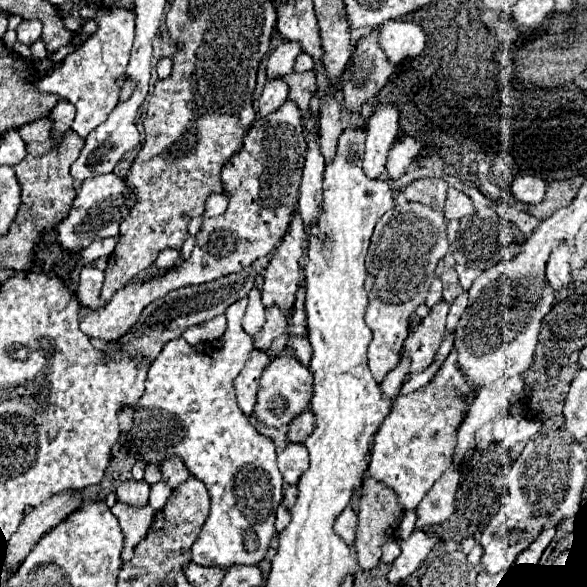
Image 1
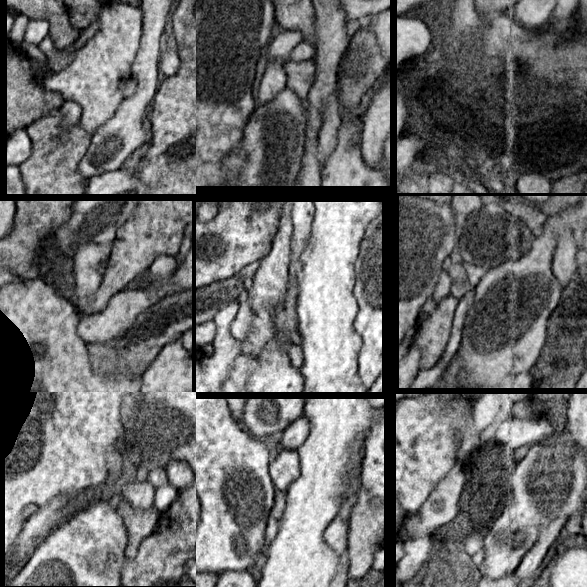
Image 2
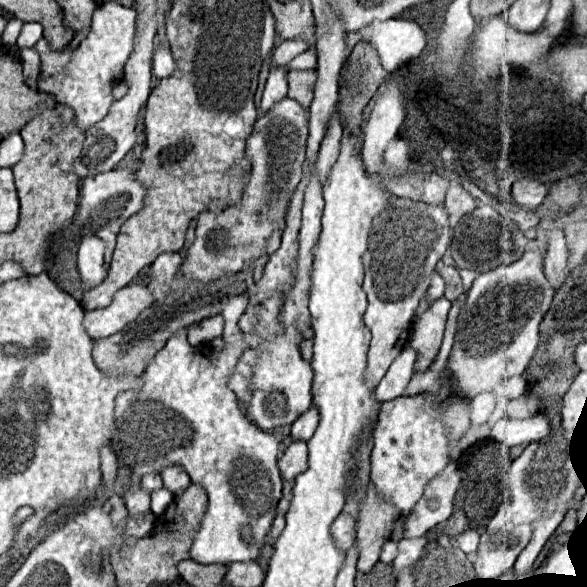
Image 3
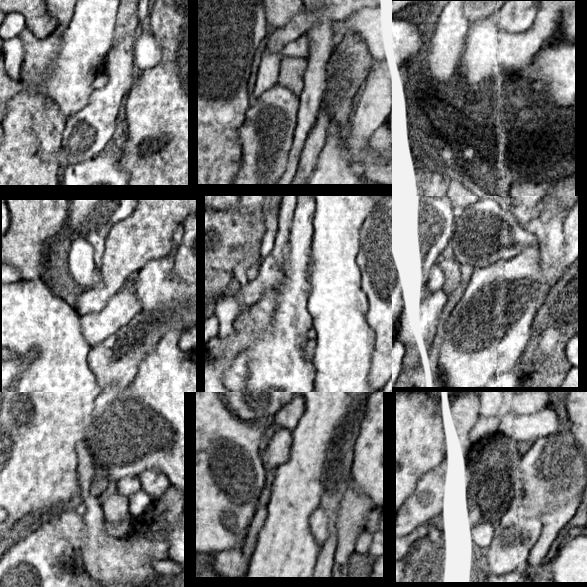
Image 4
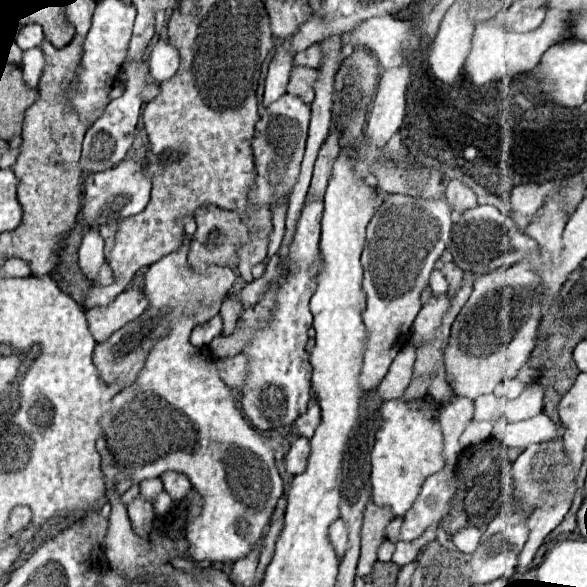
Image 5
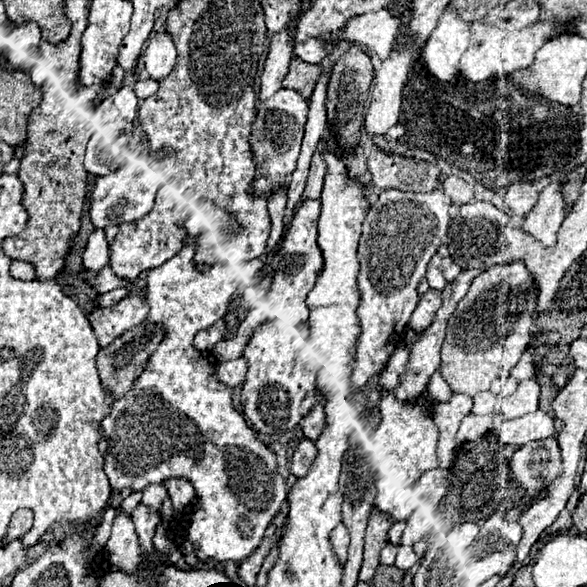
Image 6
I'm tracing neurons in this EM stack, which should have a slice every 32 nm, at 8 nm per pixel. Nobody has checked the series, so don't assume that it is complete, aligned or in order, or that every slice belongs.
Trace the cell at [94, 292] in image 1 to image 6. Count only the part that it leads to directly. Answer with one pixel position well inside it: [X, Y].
[95, 256]

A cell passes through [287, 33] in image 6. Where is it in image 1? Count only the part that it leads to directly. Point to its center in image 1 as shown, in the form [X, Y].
[275, 96]

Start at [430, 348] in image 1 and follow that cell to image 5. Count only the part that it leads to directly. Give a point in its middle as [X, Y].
[428, 322]

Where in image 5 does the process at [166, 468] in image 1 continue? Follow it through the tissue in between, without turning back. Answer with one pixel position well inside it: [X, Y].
[177, 485]

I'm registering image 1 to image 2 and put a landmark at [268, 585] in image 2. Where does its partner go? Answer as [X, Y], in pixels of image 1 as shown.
[276, 577]

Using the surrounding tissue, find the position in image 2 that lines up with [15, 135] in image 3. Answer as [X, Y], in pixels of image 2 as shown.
[22, 133]

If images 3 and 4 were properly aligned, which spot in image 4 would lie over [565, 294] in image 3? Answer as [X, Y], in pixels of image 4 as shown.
[561, 289]

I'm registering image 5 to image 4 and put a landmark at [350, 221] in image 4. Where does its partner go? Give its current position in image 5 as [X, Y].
[358, 220]

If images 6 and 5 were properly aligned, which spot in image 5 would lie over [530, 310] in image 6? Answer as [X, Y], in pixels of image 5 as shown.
[533, 314]

